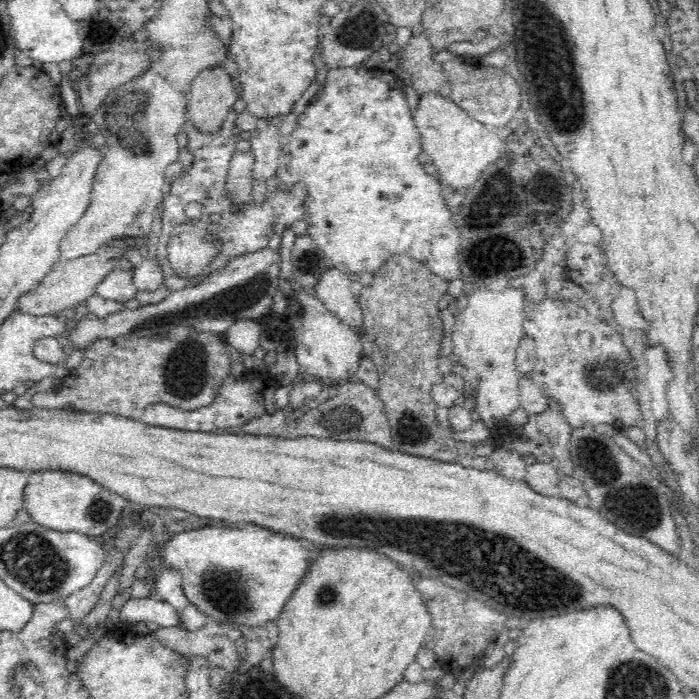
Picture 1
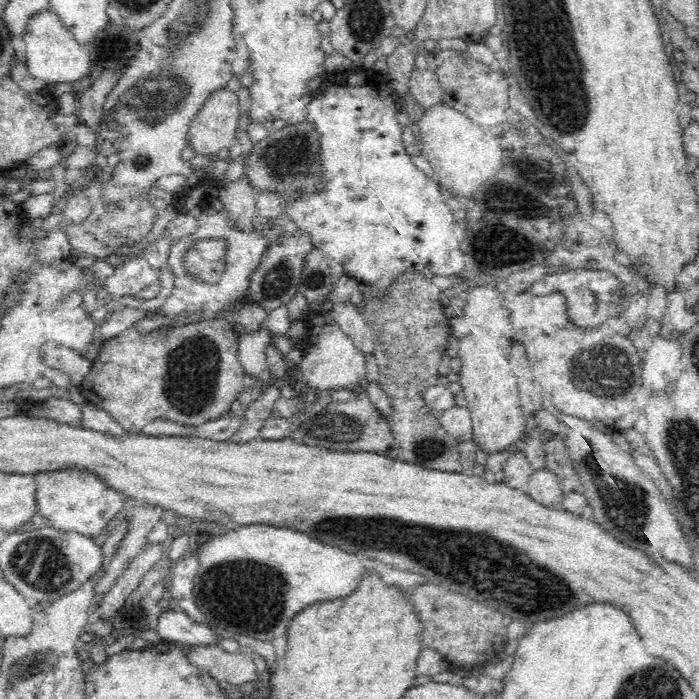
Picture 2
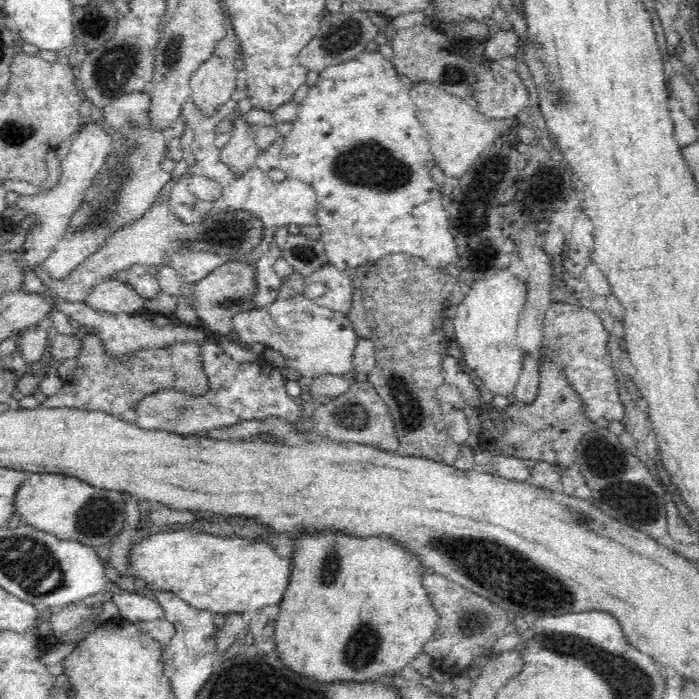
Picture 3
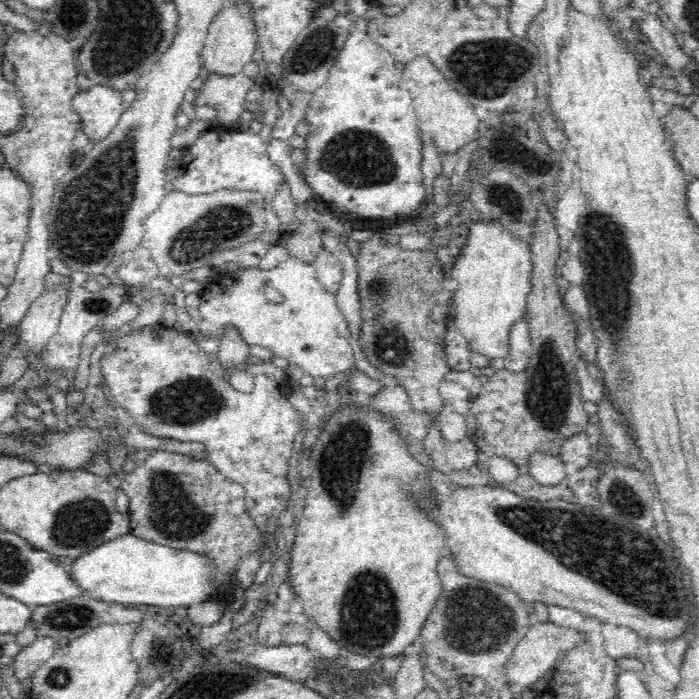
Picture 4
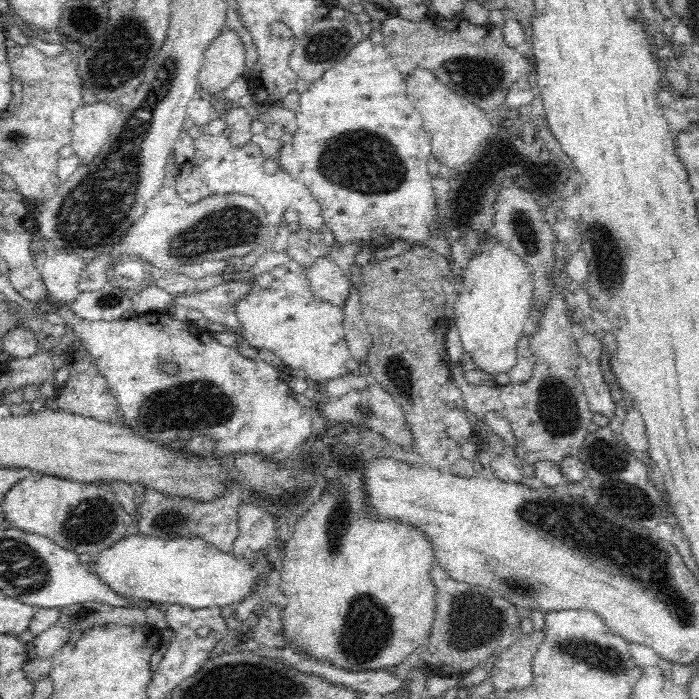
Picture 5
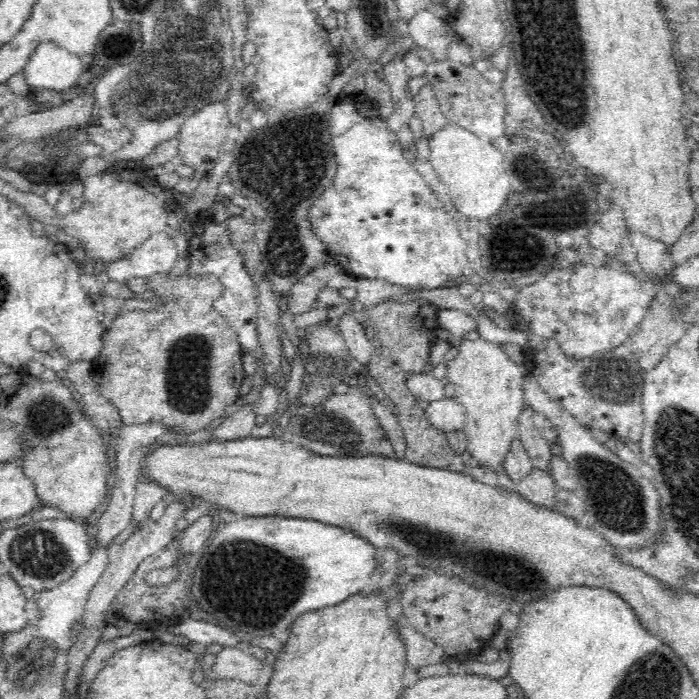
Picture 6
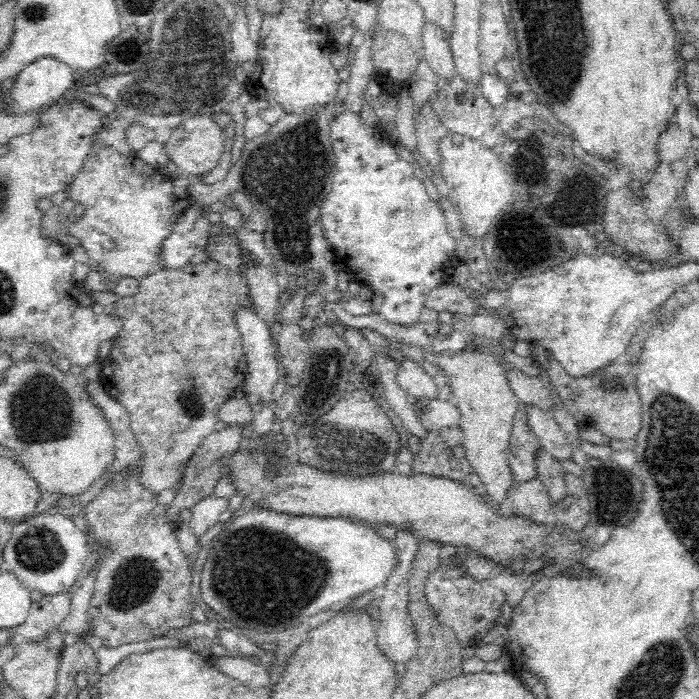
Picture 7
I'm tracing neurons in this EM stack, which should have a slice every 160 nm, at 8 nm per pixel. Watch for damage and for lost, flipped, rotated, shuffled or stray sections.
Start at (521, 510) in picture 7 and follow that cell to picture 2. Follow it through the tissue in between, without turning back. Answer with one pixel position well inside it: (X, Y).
(545, 487)

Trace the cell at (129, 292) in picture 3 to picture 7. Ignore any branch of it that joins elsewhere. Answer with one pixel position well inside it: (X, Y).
(179, 249)

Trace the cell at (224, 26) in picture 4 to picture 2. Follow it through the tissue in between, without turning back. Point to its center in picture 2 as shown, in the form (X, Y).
(215, 129)

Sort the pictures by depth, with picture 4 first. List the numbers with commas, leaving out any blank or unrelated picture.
4, 5, 3, 1, 2, 6, 7

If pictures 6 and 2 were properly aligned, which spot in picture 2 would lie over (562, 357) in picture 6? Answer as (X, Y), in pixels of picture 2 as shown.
(557, 350)

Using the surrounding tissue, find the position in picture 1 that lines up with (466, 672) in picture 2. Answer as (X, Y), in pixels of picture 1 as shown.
(461, 665)

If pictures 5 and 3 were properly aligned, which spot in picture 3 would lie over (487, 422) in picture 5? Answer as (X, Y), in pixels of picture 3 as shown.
(487, 422)

